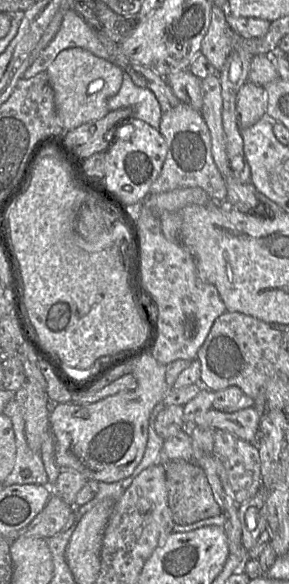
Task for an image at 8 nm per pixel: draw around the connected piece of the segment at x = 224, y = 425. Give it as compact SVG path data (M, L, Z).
M254 406L237 412L221 412L210 409L204 414L198 414L195 423L198 427L229 432L250 443L257 443L259 439L260 415Z

